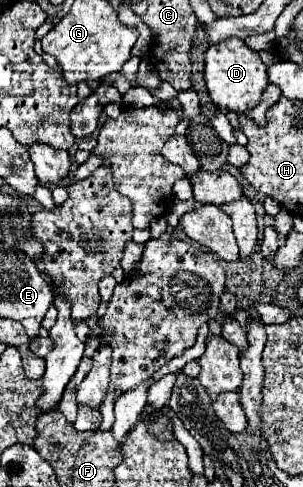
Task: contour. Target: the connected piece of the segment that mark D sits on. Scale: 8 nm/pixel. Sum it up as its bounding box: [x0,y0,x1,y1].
[205,39,269,113]

